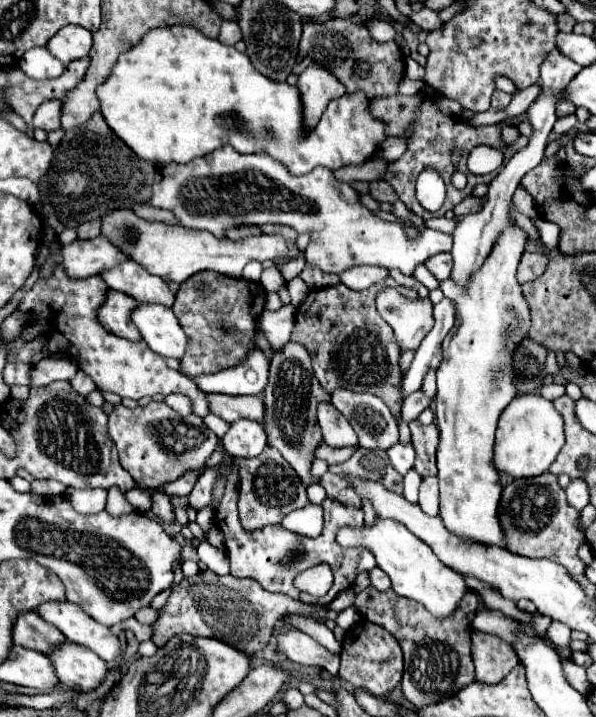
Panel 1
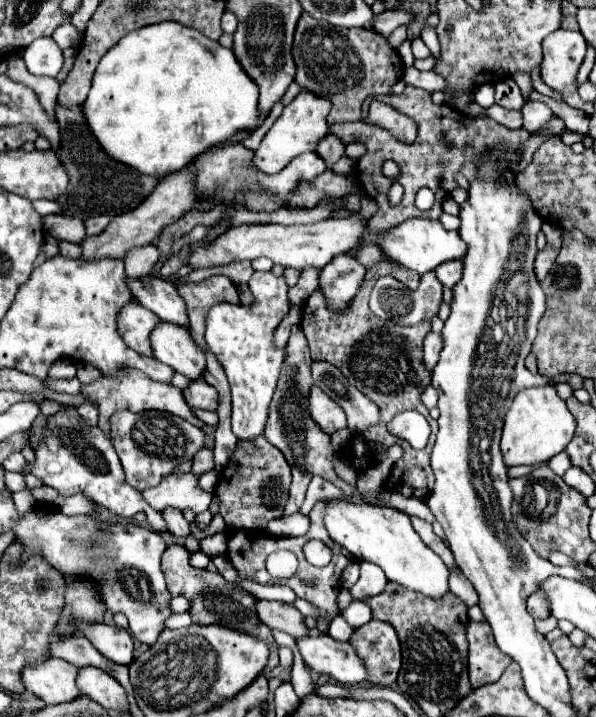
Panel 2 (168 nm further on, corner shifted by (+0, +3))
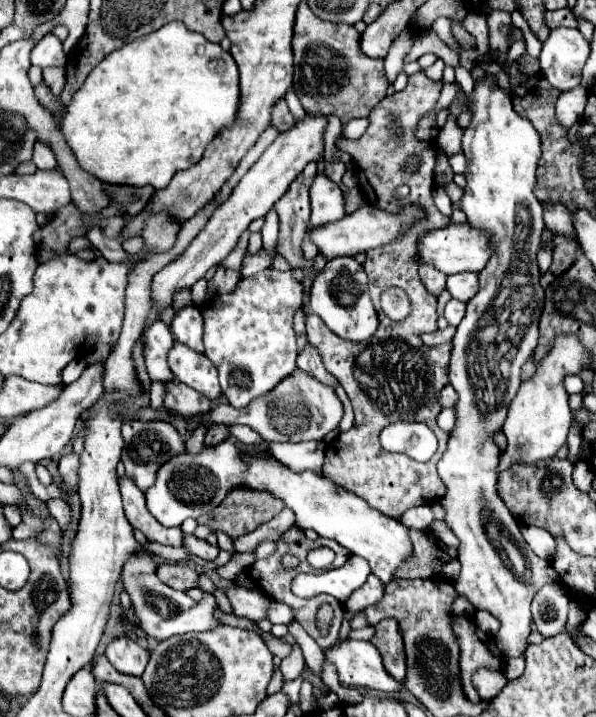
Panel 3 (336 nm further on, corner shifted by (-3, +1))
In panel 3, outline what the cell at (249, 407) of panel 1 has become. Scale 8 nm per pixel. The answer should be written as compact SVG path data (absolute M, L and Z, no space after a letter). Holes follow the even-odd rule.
M171 380L165 384L165 398L163 398L163 406L183 418L191 418L197 414L207 414L213 406L213 402L209 398L205 398L203 394L199 394L197 390L185 386L179 380Z

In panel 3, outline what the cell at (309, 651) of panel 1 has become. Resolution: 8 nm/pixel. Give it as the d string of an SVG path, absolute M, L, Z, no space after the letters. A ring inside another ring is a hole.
M345 640L343 644L325 650L325 658L337 666L339 682L345 686L379 690L385 694L393 694L403 688L403 684L385 670L381 654L371 642Z

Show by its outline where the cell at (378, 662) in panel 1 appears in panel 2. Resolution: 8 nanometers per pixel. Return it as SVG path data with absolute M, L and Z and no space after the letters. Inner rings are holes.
M370 620L368 624L356 628L348 642L364 660L368 682L372 686L392 686L396 682L402 652L398 636L388 622Z

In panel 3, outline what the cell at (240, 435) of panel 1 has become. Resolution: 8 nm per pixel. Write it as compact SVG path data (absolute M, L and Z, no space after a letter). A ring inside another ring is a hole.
M263 270L251 278L241 278L233 292L217 296L203 310L205 356L219 370L219 382L221 382L223 394L233 408L247 406L253 398L259 398L265 392L269 392L277 382L287 378L297 368L295 366L297 344L295 344L295 330L293 330L293 314L301 306L301 296L303 296L303 286L301 282L293 278L291 272Z

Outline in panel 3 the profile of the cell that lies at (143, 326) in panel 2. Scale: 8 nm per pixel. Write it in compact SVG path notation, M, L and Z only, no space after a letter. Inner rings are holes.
M157 320L145 330L145 364L151 380L157 382L169 382L173 380L173 374L167 366L167 354L173 348L173 334L169 328Z

